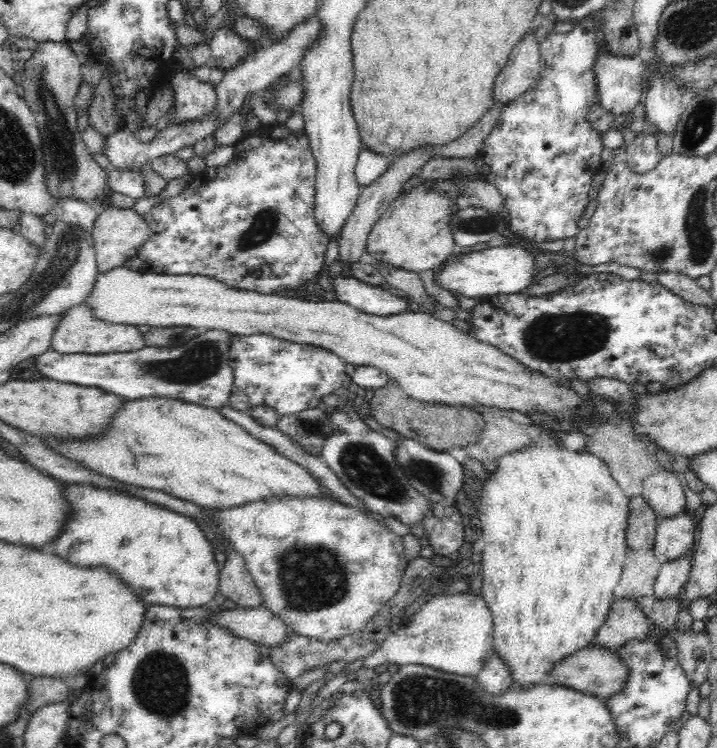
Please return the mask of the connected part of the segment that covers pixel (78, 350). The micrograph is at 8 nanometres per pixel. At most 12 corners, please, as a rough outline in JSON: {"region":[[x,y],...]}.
{"region":[[85,302],[63,314],[59,354],[120,354],[146,346],[138,327],[95,318]]}

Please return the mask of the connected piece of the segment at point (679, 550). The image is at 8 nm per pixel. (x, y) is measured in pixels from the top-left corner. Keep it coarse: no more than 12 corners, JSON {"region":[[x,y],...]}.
{"region":[[688,514],[657,521],[654,554],[661,563],[694,546]]}

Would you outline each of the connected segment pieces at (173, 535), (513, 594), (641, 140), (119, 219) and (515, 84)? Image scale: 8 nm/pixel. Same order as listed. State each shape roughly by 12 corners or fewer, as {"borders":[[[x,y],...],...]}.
{"borders":[[[70,484],[54,550],[106,566],[146,604],[220,595],[196,521]],[[550,439],[481,492],[481,594],[512,687],[606,622],[629,500]],[[636,132],[626,146],[628,168],[651,171],[664,156],[657,132]],[[106,204],[92,230],[99,274],[138,257],[149,239],[134,209]],[[532,29],[516,42],[493,86],[495,102],[532,88],[541,65]]]}

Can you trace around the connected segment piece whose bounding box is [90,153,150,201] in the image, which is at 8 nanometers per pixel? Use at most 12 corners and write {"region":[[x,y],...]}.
{"region":[[102,155],[92,160],[107,174],[109,192],[136,201],[150,197],[142,173],[118,171]]}

